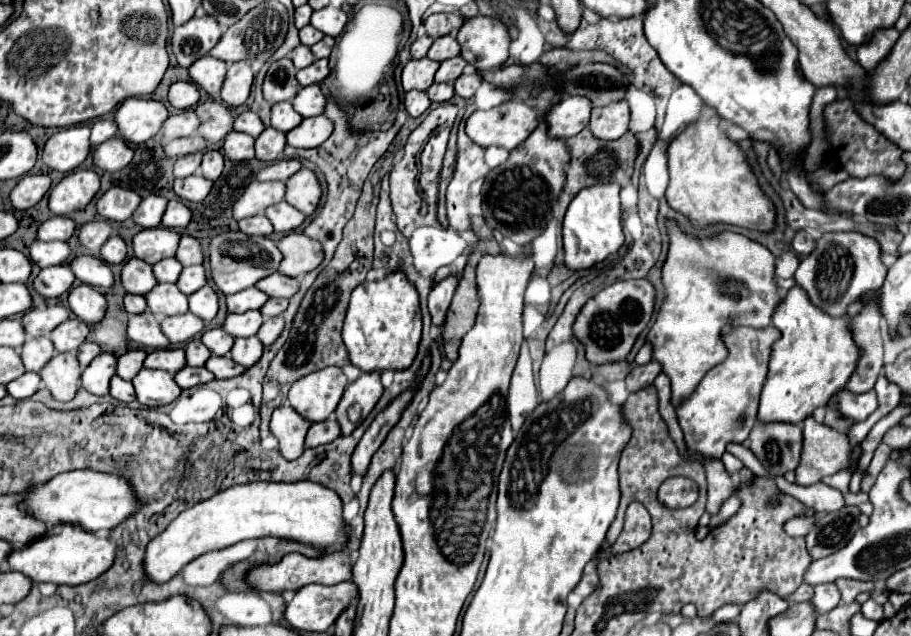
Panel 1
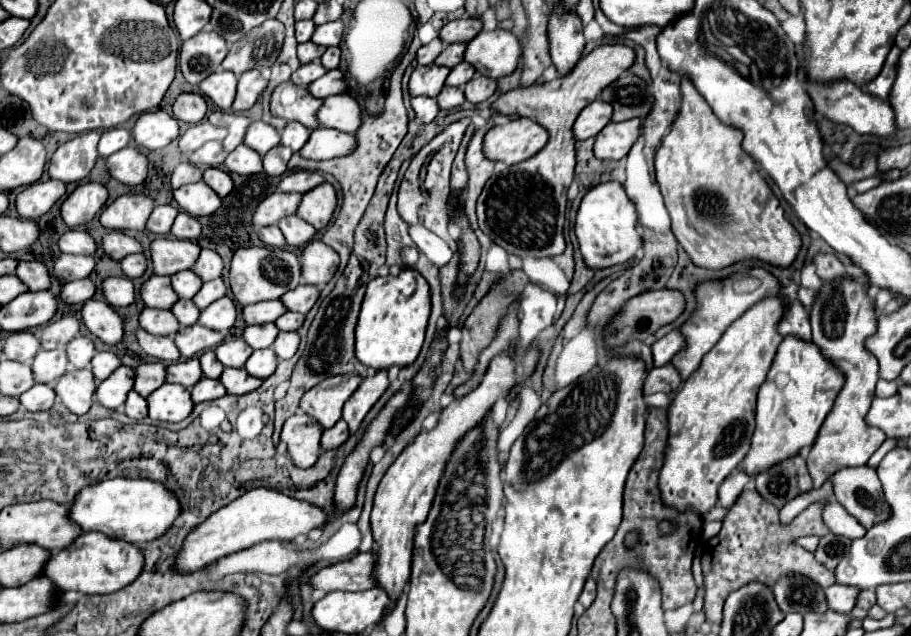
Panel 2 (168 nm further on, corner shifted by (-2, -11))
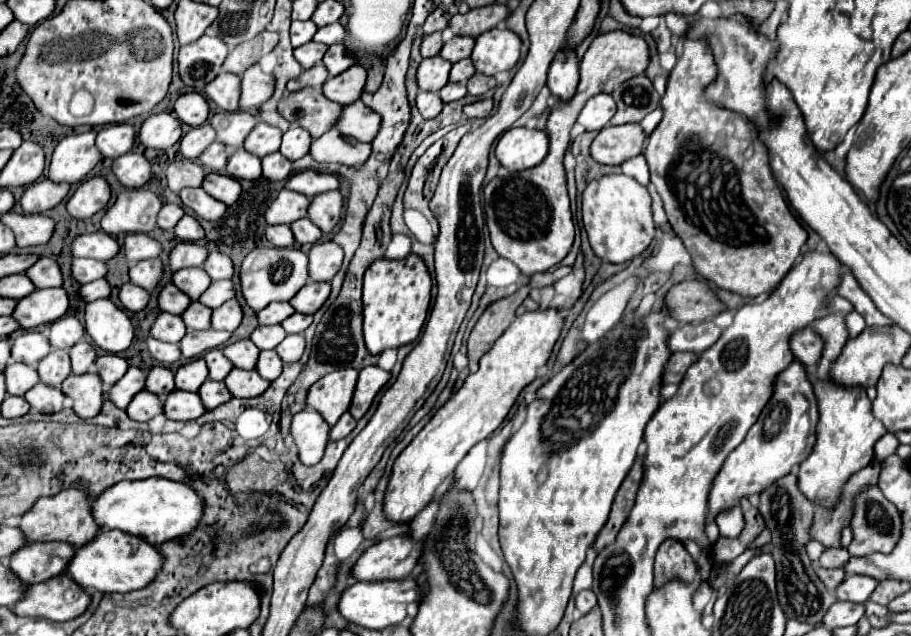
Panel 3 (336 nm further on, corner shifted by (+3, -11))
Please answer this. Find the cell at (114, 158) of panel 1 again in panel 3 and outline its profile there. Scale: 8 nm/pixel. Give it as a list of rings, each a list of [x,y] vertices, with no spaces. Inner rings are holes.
[[[126,152],[112,162],[112,172],[126,188],[142,188],[150,180],[150,162],[144,154]]]

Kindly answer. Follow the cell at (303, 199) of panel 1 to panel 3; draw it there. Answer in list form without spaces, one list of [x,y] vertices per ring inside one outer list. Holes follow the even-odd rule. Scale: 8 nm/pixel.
[[[330,190],[326,194],[316,194],[310,200],[306,218],[314,222],[324,234],[328,234],[338,222],[342,214],[342,194],[338,190]]]

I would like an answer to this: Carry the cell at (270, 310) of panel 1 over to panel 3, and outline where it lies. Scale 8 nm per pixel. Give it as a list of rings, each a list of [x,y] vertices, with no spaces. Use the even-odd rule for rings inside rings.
[[[294,312],[290,318],[286,318],[282,322],[282,328],[288,332],[288,334],[302,334],[312,322],[312,316],[308,314],[300,314],[300,312]]]

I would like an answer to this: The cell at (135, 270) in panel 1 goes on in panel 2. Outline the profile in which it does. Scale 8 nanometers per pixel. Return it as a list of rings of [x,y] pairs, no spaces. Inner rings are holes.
[[[151,276],[143,288],[141,288],[141,298],[149,308],[171,308],[179,296],[171,288],[171,280],[167,276]]]

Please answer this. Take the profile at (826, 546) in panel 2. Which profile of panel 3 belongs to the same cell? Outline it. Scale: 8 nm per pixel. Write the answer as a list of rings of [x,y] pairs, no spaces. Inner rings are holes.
[[[826,548],[818,562],[824,568],[842,568],[846,558],[850,558],[850,552],[846,548]]]

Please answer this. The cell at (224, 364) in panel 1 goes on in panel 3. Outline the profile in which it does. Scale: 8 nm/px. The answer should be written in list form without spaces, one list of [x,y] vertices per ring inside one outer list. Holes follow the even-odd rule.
[[[232,368],[230,374],[226,376],[224,384],[230,390],[230,394],[236,398],[260,396],[270,386],[270,382],[260,378],[260,374],[256,370],[240,370],[240,368]]]

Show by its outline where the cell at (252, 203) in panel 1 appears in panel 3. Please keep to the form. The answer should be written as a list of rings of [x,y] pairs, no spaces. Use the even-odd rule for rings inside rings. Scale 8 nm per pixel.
[[[282,190],[278,198],[268,206],[264,212],[266,224],[290,224],[302,216],[306,216],[306,206],[310,204],[310,198],[304,194]]]

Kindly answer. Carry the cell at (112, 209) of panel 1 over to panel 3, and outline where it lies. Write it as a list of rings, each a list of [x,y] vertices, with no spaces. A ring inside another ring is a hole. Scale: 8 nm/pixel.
[[[124,190],[116,202],[102,216],[102,230],[106,234],[152,232],[156,228],[156,214],[162,208],[160,198],[150,190]]]

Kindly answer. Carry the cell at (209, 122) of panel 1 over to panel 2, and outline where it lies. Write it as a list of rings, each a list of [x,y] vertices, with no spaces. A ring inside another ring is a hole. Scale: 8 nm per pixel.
[[[217,110],[209,116],[209,122],[215,126],[221,126],[221,128],[227,128],[229,134],[223,140],[223,148],[225,148],[225,152],[233,152],[243,142],[247,126],[251,124],[251,118],[237,114],[237,112],[219,112]]]

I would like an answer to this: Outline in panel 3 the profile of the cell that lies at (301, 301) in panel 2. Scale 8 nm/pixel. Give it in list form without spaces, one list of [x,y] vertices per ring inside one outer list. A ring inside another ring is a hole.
[[[308,282],[306,286],[302,286],[302,290],[298,290],[298,294],[294,298],[290,298],[290,304],[296,312],[302,314],[314,314],[328,298],[330,294],[330,284],[318,284],[318,282]]]

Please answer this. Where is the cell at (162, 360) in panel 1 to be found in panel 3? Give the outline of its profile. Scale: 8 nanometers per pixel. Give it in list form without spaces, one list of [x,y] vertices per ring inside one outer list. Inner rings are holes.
[[[204,358],[190,360],[190,362],[182,364],[182,366],[174,372],[176,388],[188,390],[188,392],[196,392],[196,390],[204,384],[206,378],[208,378],[208,368],[206,368]]]

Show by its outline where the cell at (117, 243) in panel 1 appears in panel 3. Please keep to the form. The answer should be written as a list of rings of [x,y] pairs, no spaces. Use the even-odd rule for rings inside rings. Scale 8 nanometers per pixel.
[[[142,260],[142,262],[136,262],[134,266],[130,266],[130,280],[134,284],[138,284],[140,288],[146,288],[146,290],[152,290],[158,280],[162,276],[162,264],[160,260]]]

